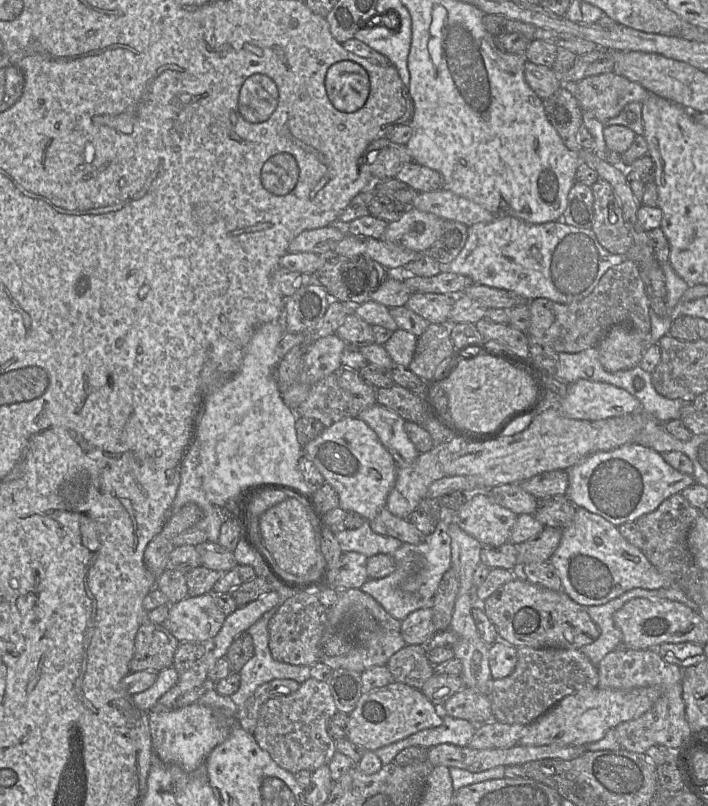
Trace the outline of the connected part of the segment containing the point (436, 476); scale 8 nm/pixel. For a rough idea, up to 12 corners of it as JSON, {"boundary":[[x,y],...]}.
{"boundary":[[434,446],[398,467],[386,508],[409,518],[444,476]]}

